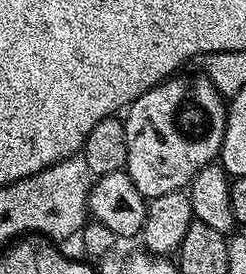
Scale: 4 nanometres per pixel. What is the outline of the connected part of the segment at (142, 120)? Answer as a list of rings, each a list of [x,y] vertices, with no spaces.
[[[174,75],[137,97],[124,113],[127,130],[124,171],[146,201],[159,198],[159,194],[188,189],[195,174],[221,155],[227,100],[208,78],[200,79]]]

